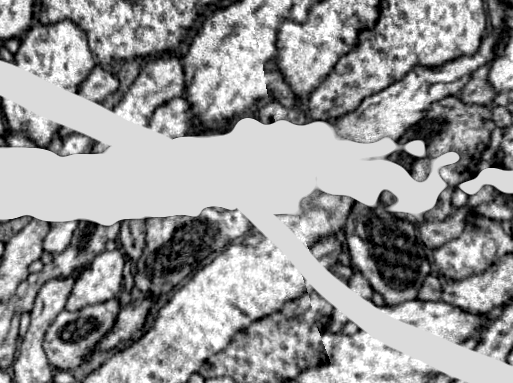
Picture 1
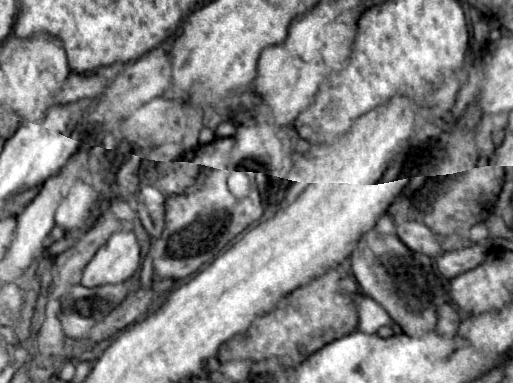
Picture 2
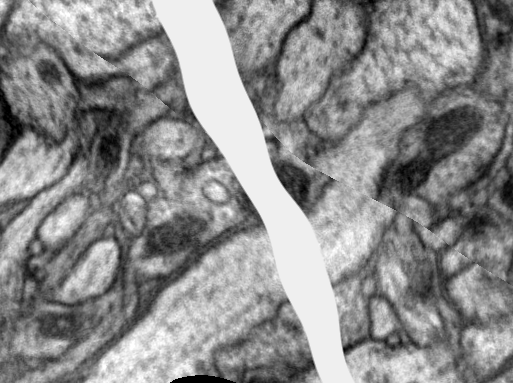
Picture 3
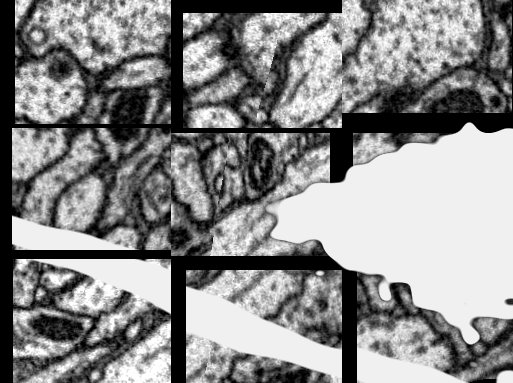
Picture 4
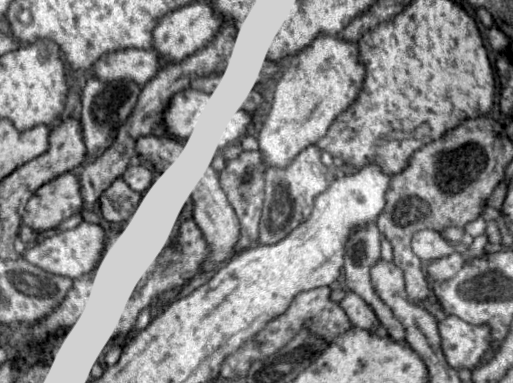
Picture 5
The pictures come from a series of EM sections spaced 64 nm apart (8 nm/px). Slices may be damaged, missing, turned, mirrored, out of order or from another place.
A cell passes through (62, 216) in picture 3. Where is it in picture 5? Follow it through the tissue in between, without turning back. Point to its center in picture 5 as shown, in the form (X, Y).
(57, 201)

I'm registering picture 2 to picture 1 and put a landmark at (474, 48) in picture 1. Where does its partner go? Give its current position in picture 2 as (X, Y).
(457, 63)

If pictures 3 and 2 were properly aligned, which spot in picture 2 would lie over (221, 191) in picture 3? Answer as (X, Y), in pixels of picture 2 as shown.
(244, 183)

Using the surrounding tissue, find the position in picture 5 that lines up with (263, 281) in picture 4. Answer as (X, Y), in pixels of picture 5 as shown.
(244, 306)

